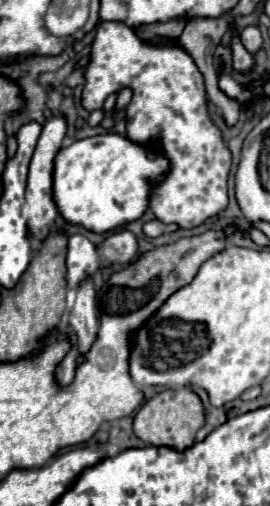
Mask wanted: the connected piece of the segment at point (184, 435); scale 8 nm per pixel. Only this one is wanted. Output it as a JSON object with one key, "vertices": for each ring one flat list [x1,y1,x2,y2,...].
{"vertices":[[179,388,179,390,165,390,147,400,135,414,133,432,139,440,143,440,149,446,167,446,183,452,195,442,195,434,203,424,205,416,199,396,191,388]]}

